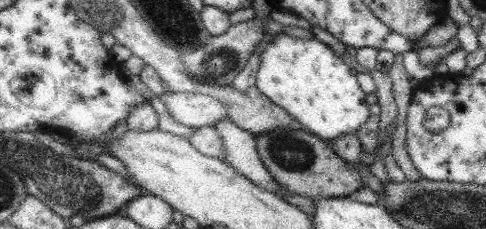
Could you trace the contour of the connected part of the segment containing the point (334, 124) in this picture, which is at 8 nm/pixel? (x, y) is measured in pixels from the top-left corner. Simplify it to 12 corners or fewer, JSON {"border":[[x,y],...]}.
{"border":[[319,40],[263,44],[253,85],[326,142],[368,118],[348,66]]}

